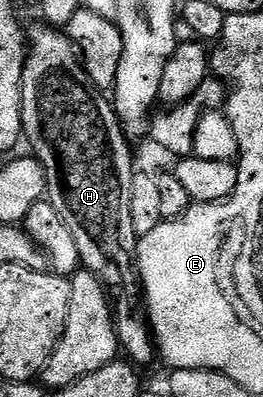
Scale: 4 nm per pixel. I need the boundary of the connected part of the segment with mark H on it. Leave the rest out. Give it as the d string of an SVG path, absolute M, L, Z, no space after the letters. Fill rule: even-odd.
M49 26L29 29L28 51L24 78L22 79L22 130L30 139L29 151L42 164L46 175L46 196L56 206L60 218L68 222L72 238L76 238L76 250L80 250L81 267L102 281L108 289L114 313L114 329L118 346L126 352L135 365L150 364L156 360L156 341L145 315L138 316L138 304L143 303L144 289L140 283L136 257L139 237L132 230L132 213L128 210L128 198L132 190L132 178L136 171L130 157L131 141L122 130L122 123L114 113L114 105L104 97L103 89L97 88L84 70L78 49L65 31Z

